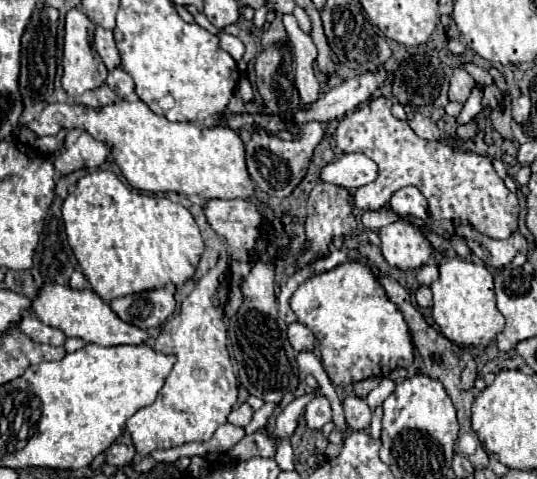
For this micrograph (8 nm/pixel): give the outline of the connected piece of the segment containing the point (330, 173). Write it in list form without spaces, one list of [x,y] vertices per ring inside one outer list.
[[[345,153],[341,159],[329,163],[321,171],[325,183],[333,183],[345,189],[359,189],[377,177],[377,165],[363,153]]]

